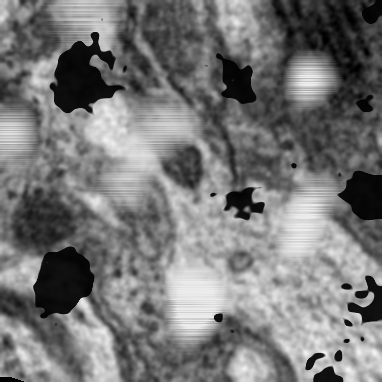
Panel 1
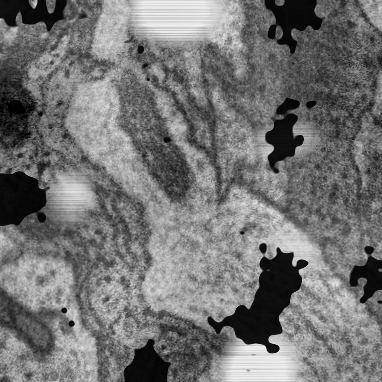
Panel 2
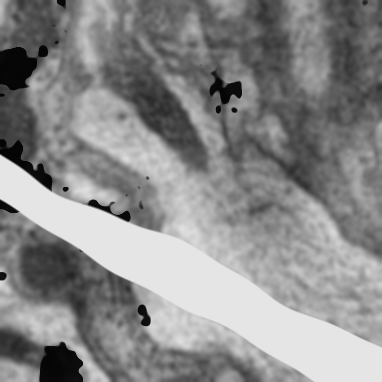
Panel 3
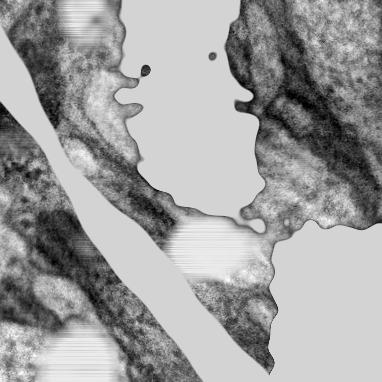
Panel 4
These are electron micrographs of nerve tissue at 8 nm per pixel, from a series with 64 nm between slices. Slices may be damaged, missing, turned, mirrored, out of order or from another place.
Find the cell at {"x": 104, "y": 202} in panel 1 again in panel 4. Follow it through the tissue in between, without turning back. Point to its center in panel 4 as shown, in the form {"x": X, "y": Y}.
{"x": 75, "y": 155}

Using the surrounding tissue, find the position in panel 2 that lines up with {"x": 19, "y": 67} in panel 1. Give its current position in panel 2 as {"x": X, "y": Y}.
{"x": 21, "y": 57}

